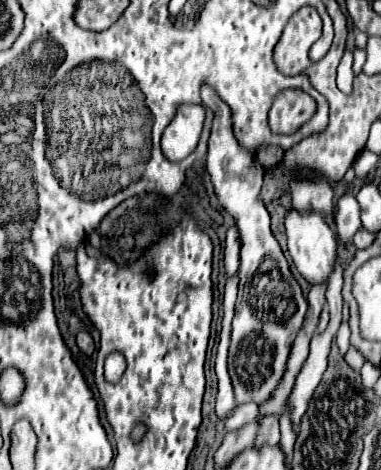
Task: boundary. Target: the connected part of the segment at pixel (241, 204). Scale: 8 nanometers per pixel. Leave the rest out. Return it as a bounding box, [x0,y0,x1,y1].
[201,85,305,405]

